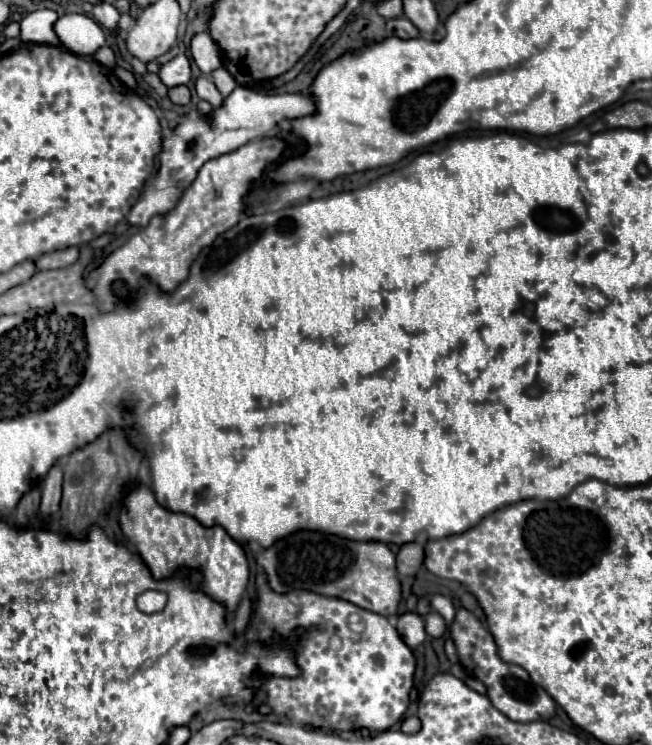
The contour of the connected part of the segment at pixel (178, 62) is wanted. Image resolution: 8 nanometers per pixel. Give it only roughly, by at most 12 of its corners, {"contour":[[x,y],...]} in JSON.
{"contour":[[177,55],[159,77],[167,87],[185,85],[191,79],[187,55]]}

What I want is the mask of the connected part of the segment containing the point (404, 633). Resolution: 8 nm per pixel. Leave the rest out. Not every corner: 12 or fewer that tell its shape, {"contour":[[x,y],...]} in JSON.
{"contour":[[407,611],[397,619],[403,641],[415,649],[425,641],[423,617]]}

